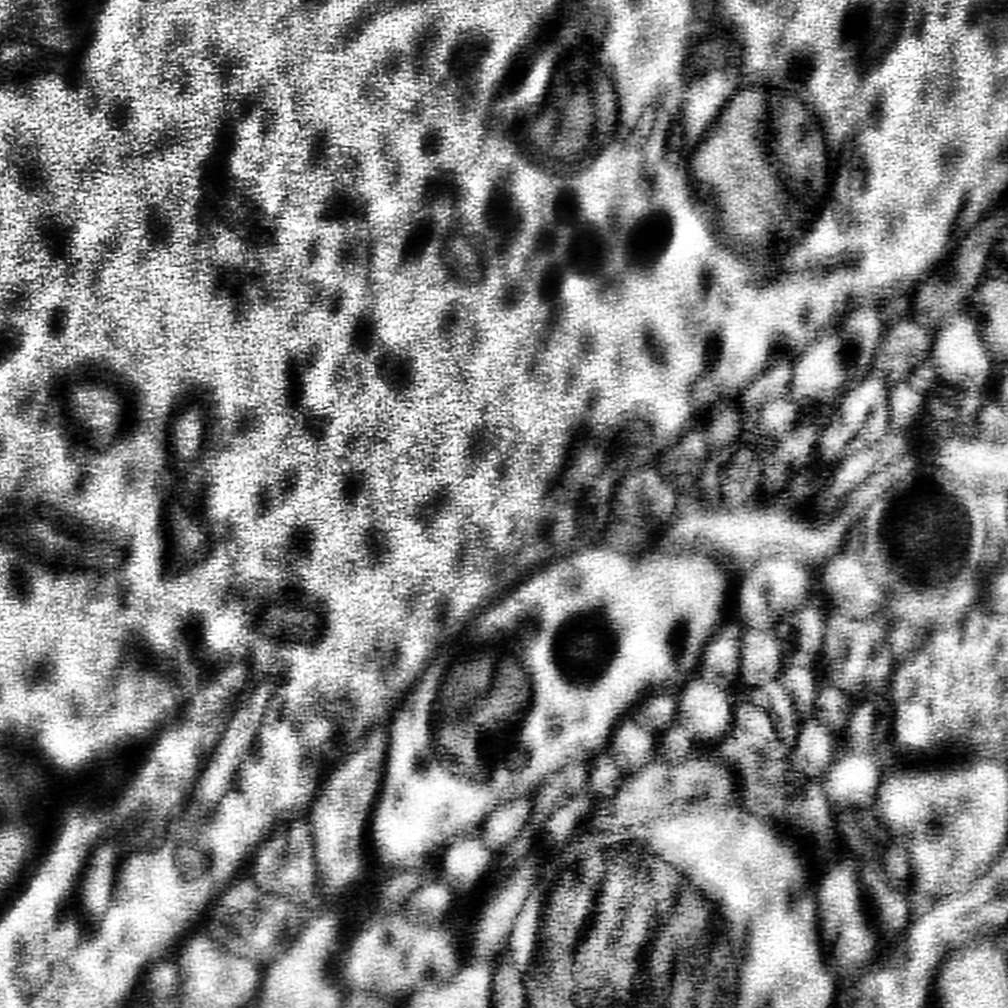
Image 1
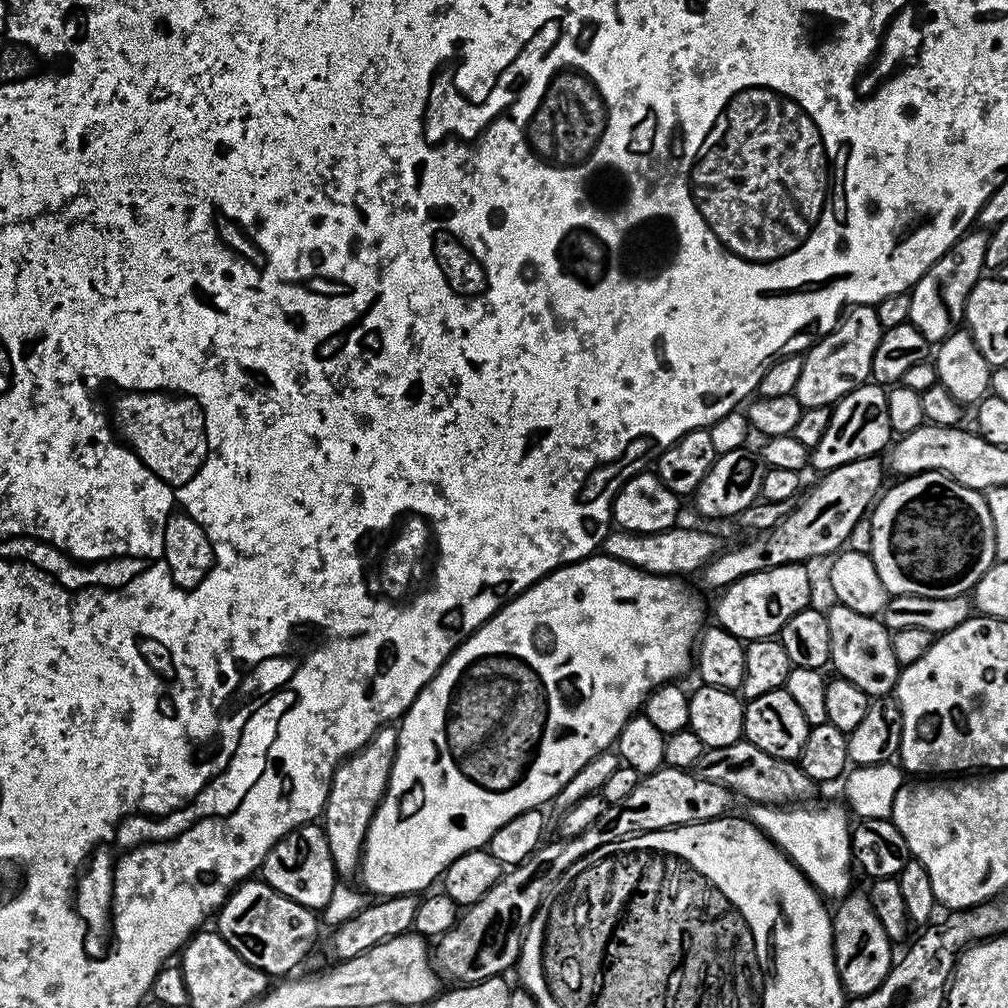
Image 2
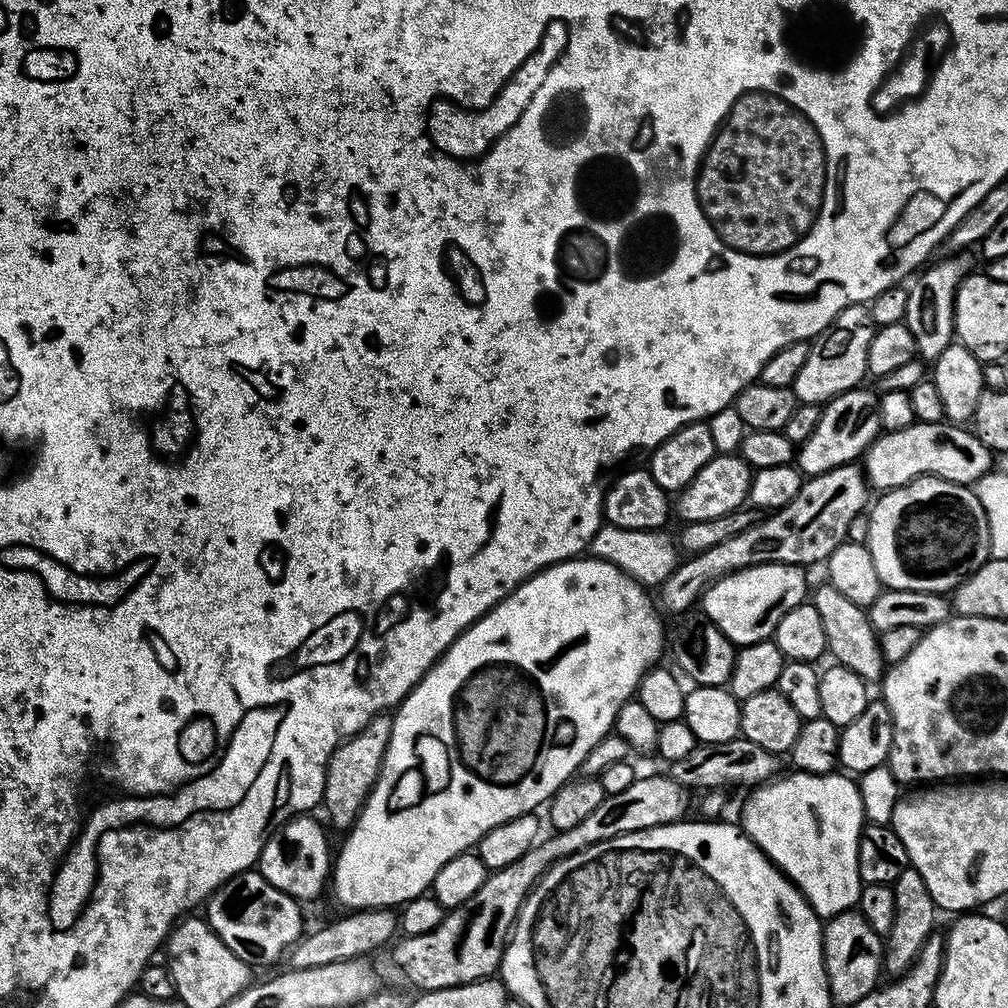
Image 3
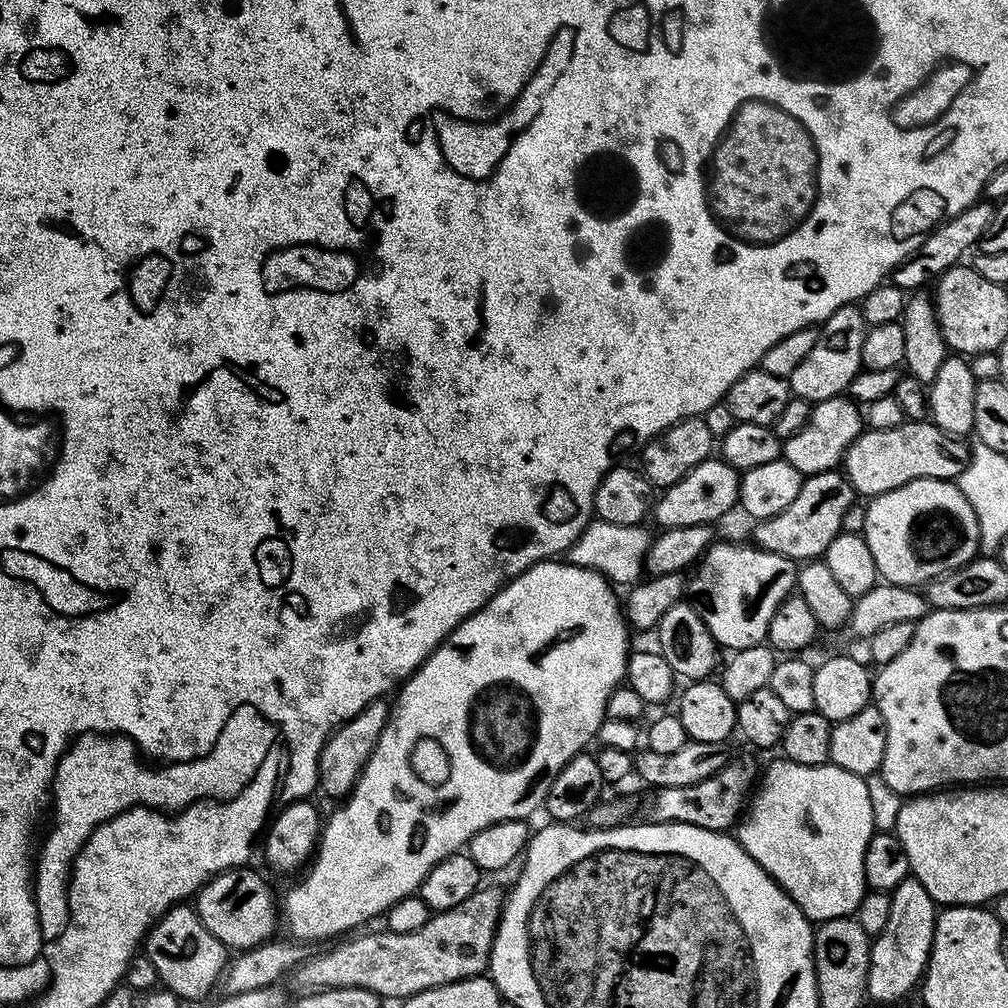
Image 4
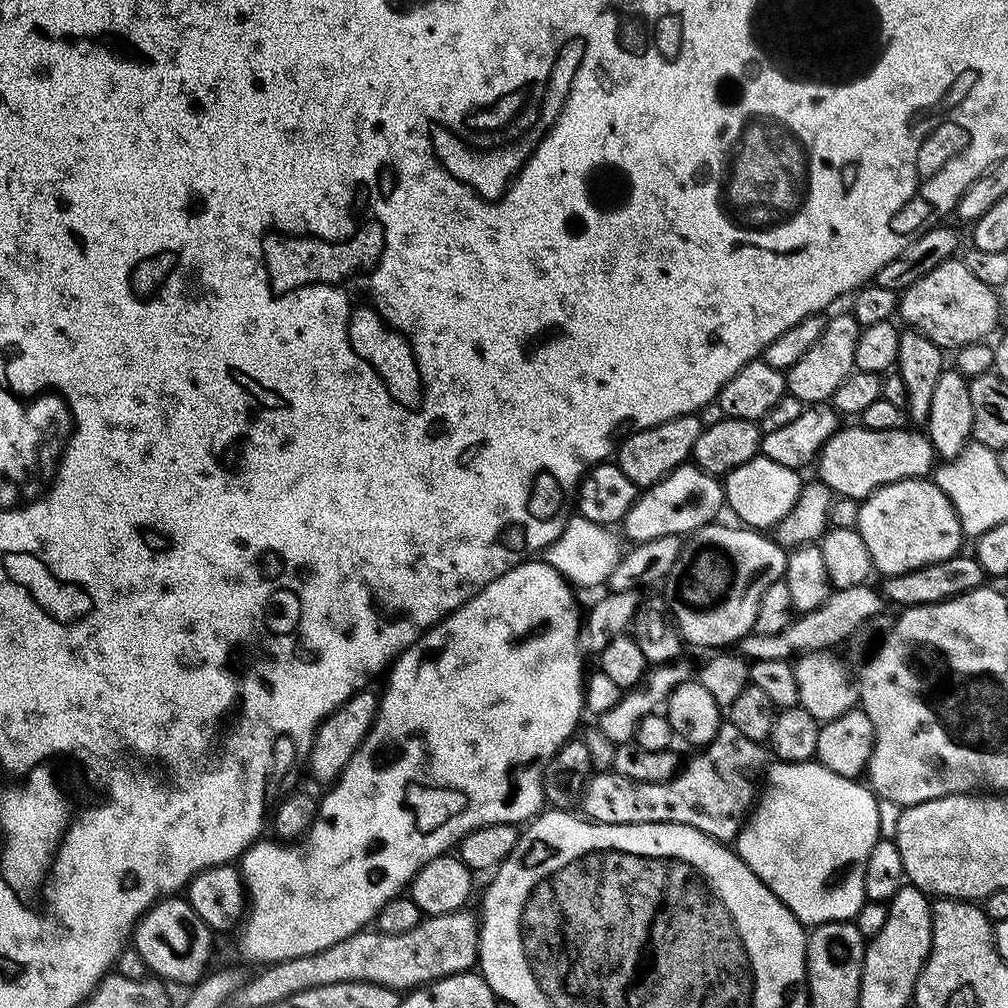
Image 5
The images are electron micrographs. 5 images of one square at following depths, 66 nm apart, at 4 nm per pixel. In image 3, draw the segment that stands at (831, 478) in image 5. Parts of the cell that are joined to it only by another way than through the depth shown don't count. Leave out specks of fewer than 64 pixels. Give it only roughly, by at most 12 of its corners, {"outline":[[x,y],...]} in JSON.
{"outline":[[956,422],[884,432],[862,460],[873,489],[920,476],[975,485],[994,453]]}

